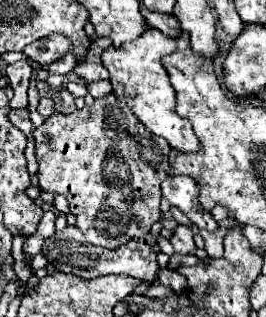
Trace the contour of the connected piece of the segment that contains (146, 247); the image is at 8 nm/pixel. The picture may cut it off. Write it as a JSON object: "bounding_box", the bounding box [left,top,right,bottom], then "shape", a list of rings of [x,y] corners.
{"bounding_box":[42,232,160,282],"shape":[[[54,232],[42,246],[42,254],[56,266],[60,272],[70,272],[82,278],[98,278],[106,274],[132,274],[136,278],[144,278],[146,282],[154,282],[156,270],[158,270],[158,254],[160,246],[152,232],[148,232],[144,238],[134,238],[128,244],[118,246],[116,250],[104,250],[98,246],[92,246],[84,242],[84,236],[80,232]]]}

